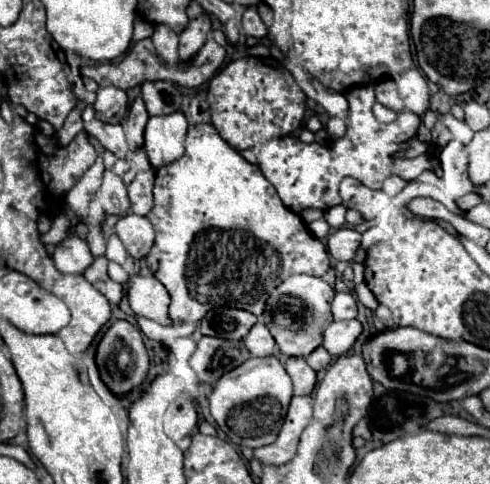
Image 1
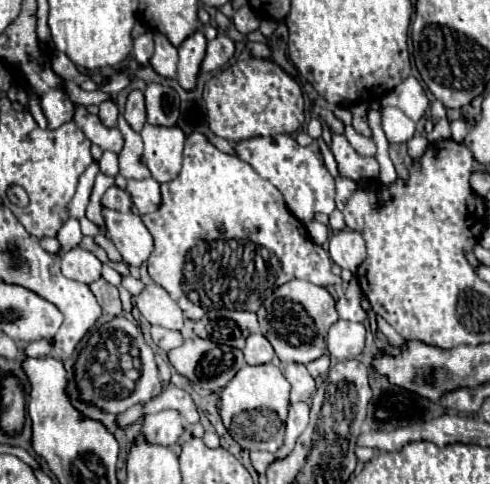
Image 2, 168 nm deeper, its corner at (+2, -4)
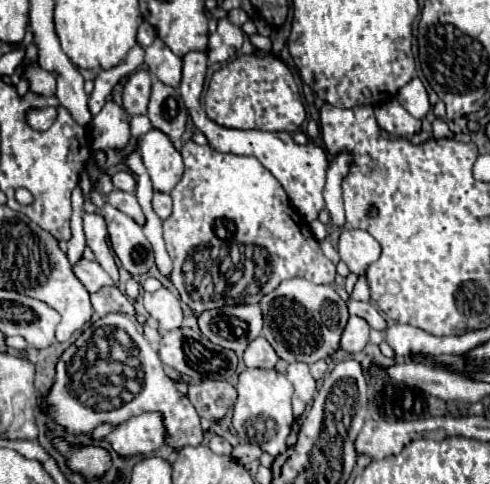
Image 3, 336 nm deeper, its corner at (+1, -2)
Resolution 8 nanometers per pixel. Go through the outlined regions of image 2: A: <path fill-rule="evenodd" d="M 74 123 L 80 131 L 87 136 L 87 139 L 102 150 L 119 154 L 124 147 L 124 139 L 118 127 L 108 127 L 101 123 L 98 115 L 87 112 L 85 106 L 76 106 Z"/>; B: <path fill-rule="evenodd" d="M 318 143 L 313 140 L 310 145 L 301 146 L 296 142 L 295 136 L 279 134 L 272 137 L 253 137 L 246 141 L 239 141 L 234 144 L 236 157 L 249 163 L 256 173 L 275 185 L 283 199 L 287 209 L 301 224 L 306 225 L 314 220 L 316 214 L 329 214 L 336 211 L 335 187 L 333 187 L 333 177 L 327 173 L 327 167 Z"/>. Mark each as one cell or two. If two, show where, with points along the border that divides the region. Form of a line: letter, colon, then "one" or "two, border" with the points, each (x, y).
A: one
B: one

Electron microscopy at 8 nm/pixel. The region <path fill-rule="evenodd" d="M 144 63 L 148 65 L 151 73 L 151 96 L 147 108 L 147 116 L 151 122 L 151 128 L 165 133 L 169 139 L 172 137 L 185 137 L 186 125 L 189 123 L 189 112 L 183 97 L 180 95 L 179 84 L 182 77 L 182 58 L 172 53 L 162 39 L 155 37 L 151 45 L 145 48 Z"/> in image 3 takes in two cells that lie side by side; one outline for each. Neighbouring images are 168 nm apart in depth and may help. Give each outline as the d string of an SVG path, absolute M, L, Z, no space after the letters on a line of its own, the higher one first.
M155 37L151 45L145 48L144 63L152 77L156 77L164 85L177 88L182 77L182 58L172 53L162 39Z
M156 77L151 78L151 96L147 108L151 128L172 137L185 137L186 125L189 123L189 112L179 88L164 85Z

